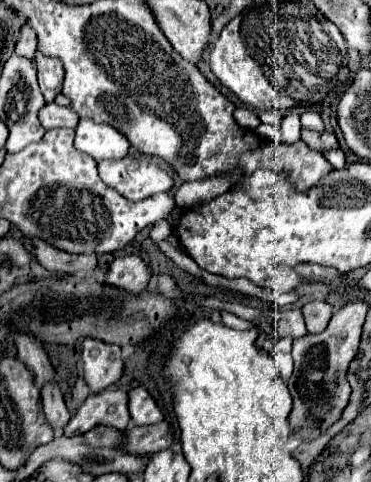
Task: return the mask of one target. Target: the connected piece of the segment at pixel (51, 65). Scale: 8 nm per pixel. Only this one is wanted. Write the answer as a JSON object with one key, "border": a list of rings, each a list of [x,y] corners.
{"border":[[[35,53],[35,63],[37,63],[37,77],[39,77],[41,93],[45,101],[51,103],[63,89],[63,65],[59,59],[45,57],[41,53]]]}

